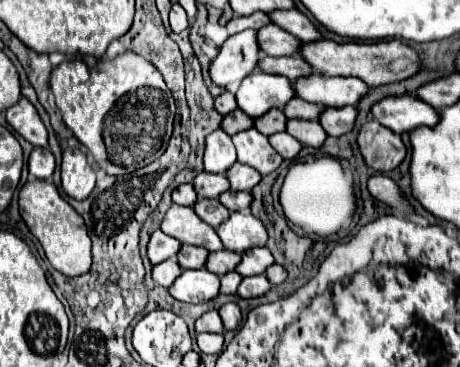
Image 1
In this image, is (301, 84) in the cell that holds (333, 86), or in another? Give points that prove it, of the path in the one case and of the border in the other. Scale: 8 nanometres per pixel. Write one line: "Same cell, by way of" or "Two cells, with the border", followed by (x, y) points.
Same cell, by way of (320, 91)

